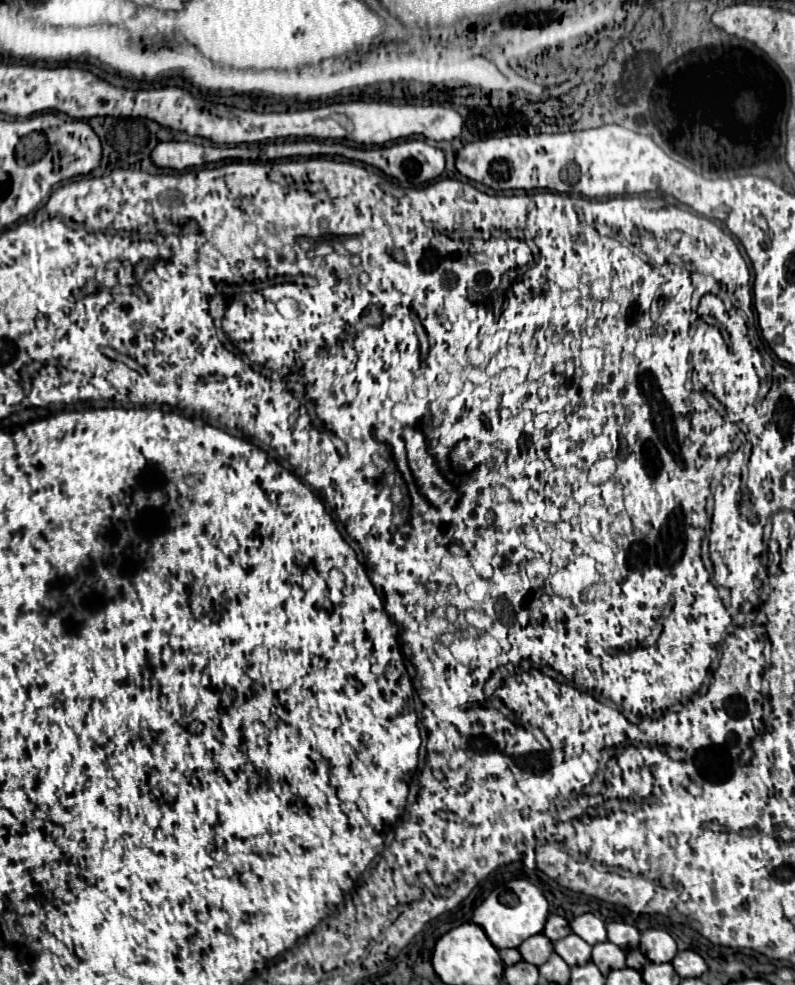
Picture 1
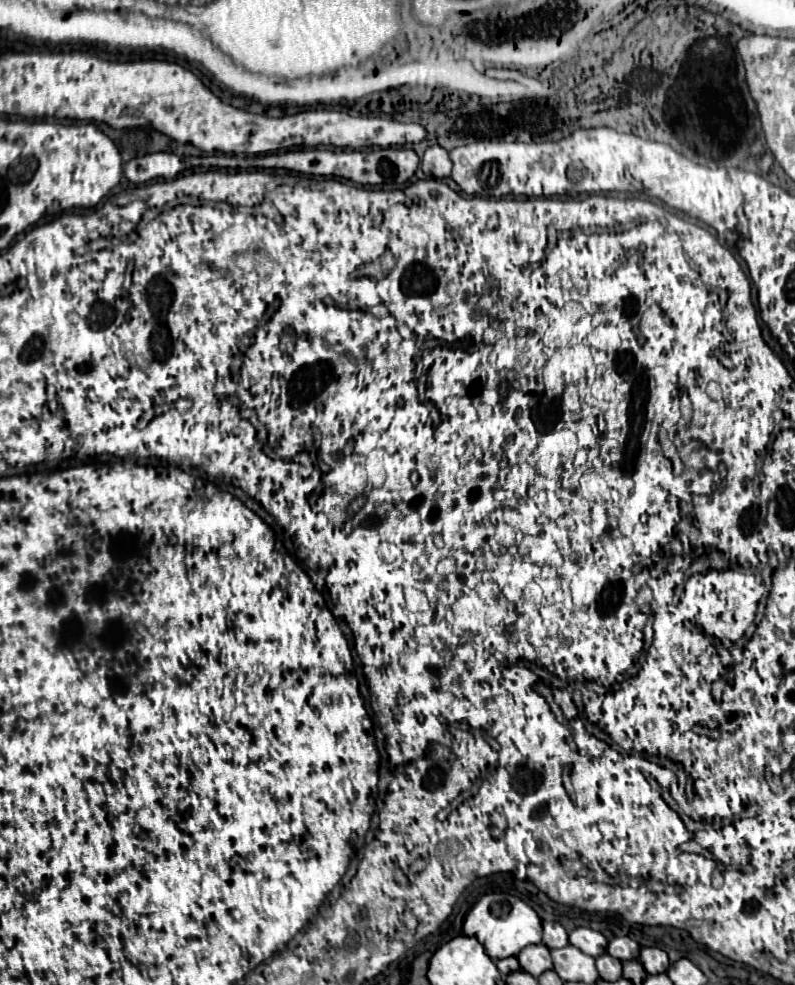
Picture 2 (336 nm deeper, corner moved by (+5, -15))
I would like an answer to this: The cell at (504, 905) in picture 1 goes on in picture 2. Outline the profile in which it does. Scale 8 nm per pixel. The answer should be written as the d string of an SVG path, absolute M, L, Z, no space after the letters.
M489 893L483 895L465 917L463 933L477 937L477 941L485 947L485 951L489 951L489 955L493 955L493 959L497 961L517 955L523 947L531 943L541 943L541 919L527 903L523 903L515 895Z

